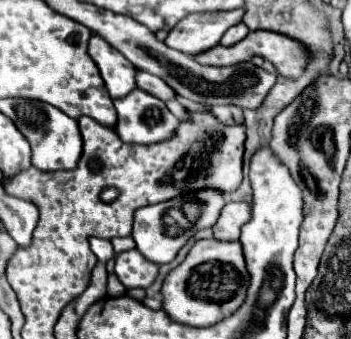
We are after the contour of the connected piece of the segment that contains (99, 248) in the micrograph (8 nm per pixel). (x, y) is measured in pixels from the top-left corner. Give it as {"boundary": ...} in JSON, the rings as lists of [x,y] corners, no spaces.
{"boundary":[[[90,238],[90,248],[92,252],[98,256],[100,262],[108,262],[112,256],[114,256],[114,250],[112,250],[112,242],[110,240],[104,240],[104,238]]]}

